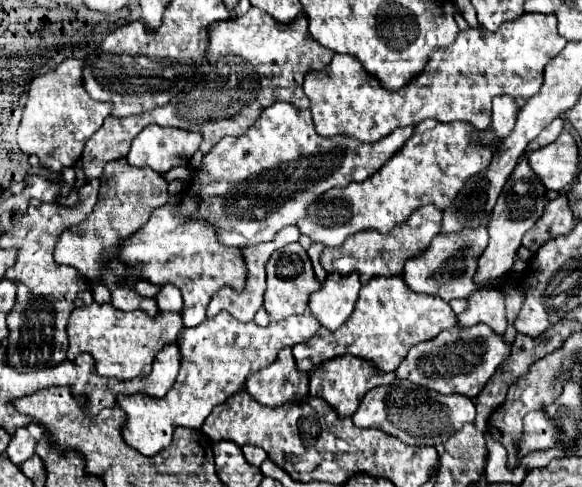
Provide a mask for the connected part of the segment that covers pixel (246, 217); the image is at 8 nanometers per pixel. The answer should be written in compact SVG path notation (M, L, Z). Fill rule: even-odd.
M274 103L274 105L270 105L270 107L266 107L266 109L262 111L262 115L258 117L258 121L256 121L242 137L222 137L222 139L212 147L212 151L210 151L208 155L204 155L202 165L194 171L194 177L192 177L192 181L188 183L188 195L194 195L194 197L200 201L200 203L198 203L198 211L196 211L196 215L194 215L192 219L210 221L210 223L214 225L214 229L216 229L218 241L220 241L222 245L226 245L226 247L240 247L240 249L242 249L242 247L248 247L248 245L258 245L258 243L272 241L274 235L276 235L282 227L286 227L286 225L296 225L296 223L304 217L304 211L308 209L308 205L314 203L314 199L318 199L324 191L328 191L328 189L332 189L332 187L344 187L344 185L348 185L348 183L352 183L352 181L360 183L360 181L368 179L370 175L374 175L396 151L400 151L400 147L410 139L412 133L414 133L414 127L402 127L402 129L392 131L392 135L388 135L388 137L384 137L384 139L380 139L380 141L376 141L376 143L360 143L358 139L342 137L342 135L340 135L340 137L320 137L318 133L314 133L314 123L312 123L310 109L300 111L300 109L292 107L290 103Z

